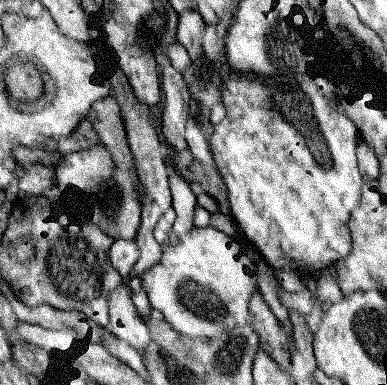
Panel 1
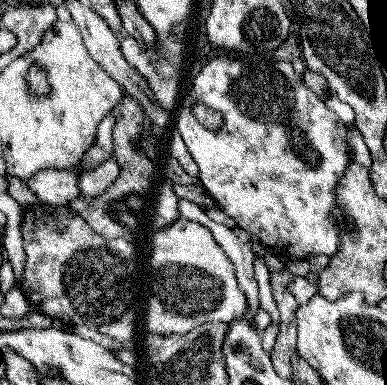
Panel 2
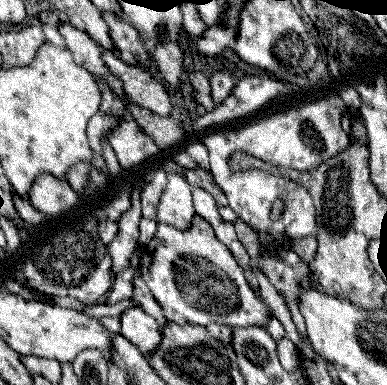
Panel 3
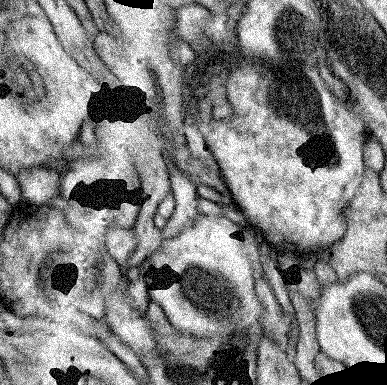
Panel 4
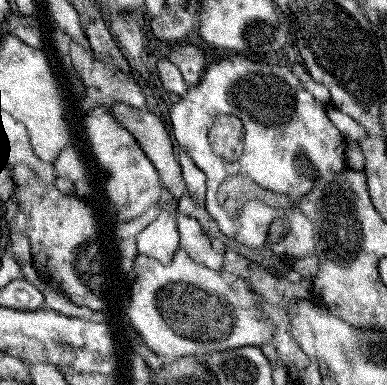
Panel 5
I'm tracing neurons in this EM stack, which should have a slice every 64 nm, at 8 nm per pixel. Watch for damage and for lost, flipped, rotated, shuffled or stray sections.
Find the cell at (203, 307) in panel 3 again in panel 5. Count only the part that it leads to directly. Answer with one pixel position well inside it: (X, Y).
(175, 306)

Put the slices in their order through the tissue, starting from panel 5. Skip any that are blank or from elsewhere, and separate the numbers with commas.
5, 3, 2, 4, 1

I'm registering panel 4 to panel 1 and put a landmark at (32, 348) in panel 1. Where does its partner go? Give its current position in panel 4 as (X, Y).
(23, 359)

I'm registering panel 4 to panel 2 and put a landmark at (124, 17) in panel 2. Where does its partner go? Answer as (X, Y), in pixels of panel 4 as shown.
(95, 15)

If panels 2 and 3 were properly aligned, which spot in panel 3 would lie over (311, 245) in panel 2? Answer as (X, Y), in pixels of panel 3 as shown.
(300, 232)

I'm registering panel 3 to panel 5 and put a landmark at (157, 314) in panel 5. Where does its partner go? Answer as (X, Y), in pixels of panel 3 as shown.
(173, 284)

